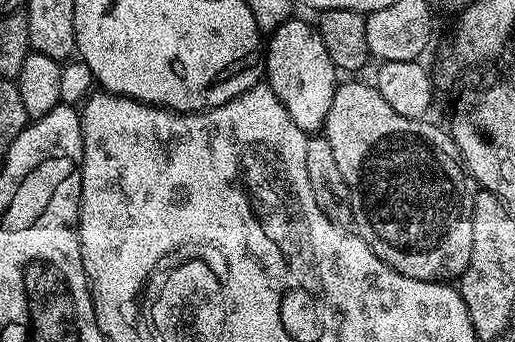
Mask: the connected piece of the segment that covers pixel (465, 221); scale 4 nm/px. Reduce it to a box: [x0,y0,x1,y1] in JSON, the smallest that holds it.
[325,82,477,282]

